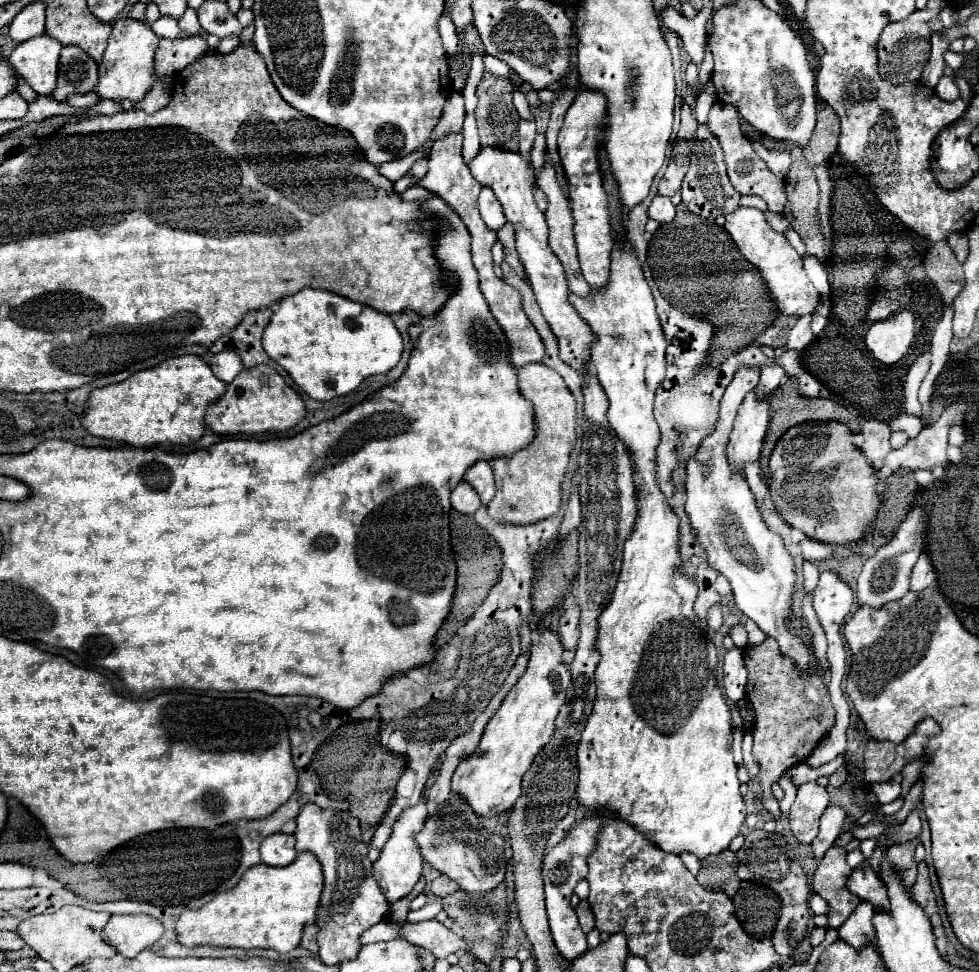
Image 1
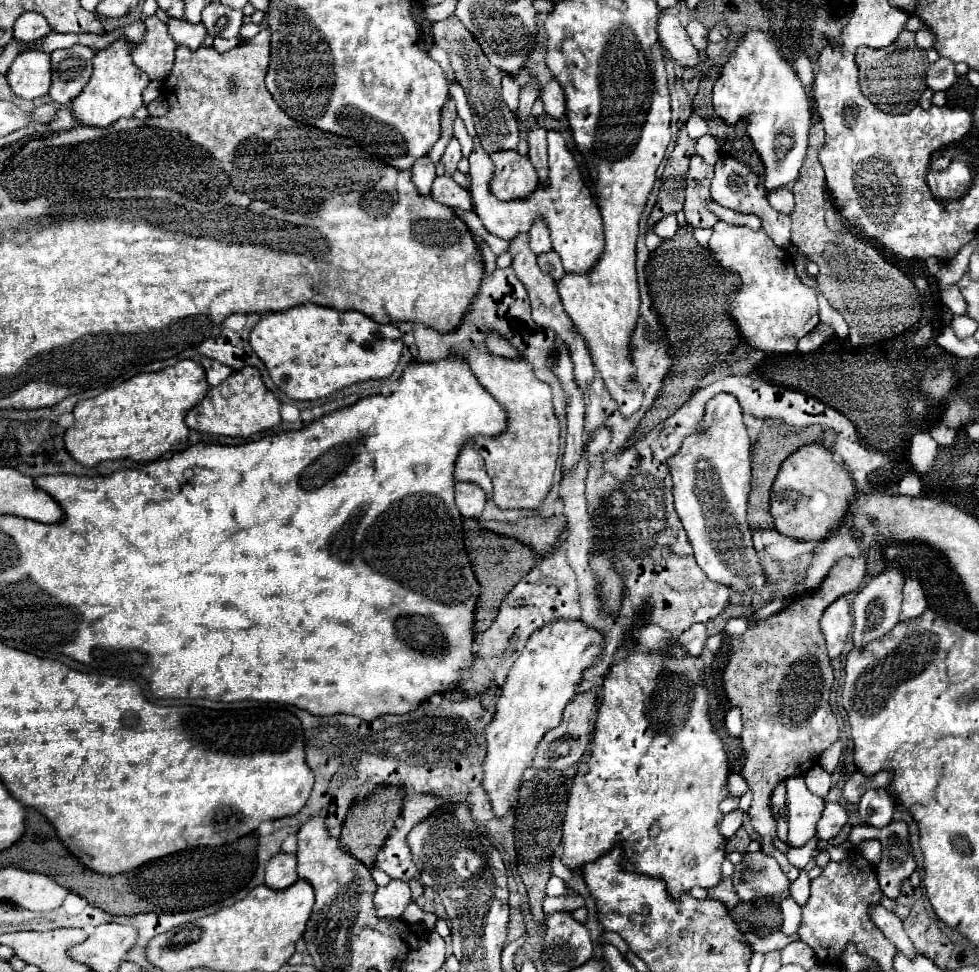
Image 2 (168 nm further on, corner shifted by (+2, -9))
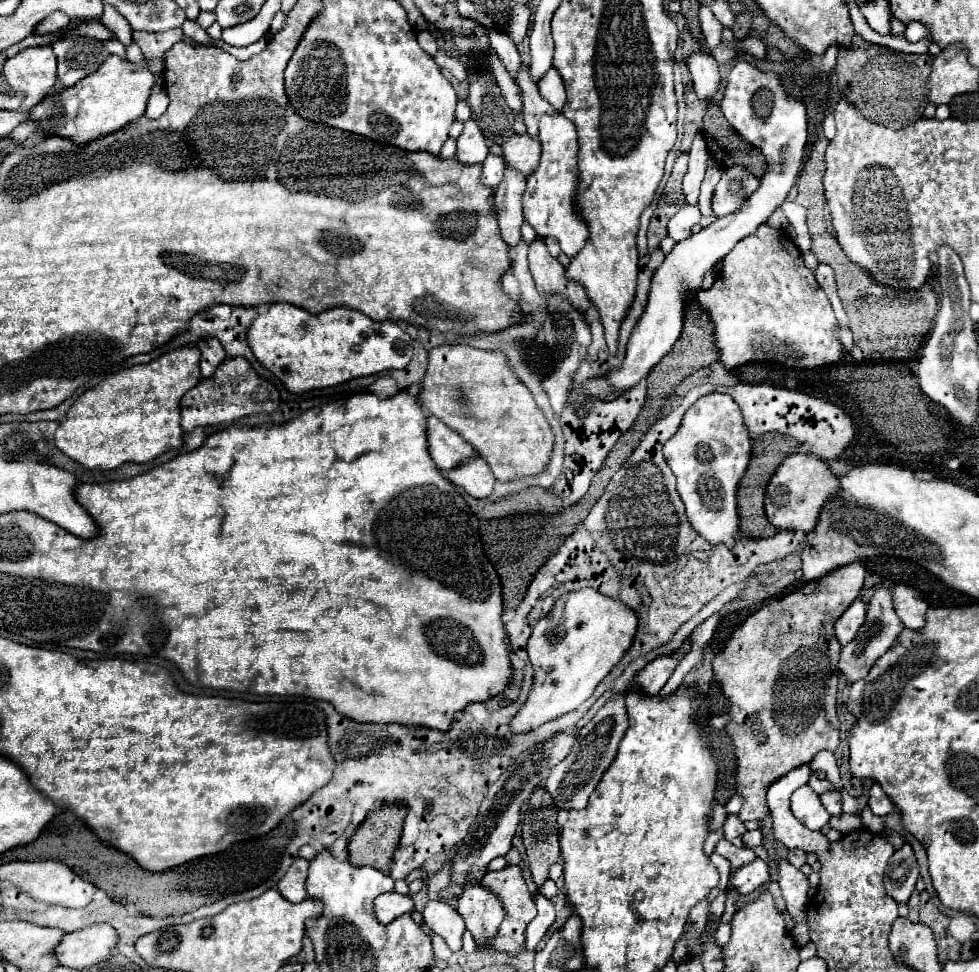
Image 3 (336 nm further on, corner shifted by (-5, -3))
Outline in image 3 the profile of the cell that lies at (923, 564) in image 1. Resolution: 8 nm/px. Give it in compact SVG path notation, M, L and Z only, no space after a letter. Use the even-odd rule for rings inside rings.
M904 584L896 586L892 592L892 602L894 602L894 612L898 614L898 618L906 628L920 630L926 624L924 616L926 616L928 604L914 588Z

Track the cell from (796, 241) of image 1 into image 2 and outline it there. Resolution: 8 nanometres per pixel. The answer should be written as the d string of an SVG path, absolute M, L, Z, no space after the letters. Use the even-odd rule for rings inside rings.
M821 292L816 294L820 322L829 324L836 332L838 338L847 340L849 336L849 327L842 315L830 306L827 299Z

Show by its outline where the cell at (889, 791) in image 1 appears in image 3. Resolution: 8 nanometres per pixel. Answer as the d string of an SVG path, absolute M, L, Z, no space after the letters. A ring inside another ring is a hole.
M874 782L872 788L868 790L868 806L874 816L888 816L894 810L894 804L884 794L884 790L878 786L878 782Z

